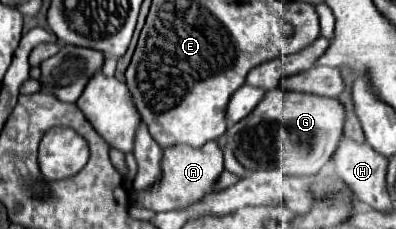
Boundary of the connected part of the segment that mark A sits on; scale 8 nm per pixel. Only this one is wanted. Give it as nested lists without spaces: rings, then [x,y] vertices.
[[[218,141],[206,143],[204,147],[176,145],[164,149],[164,163],[160,163],[160,167],[164,167],[164,175],[160,175],[160,183],[156,183],[152,191],[134,191],[134,203],[155,212],[183,209],[210,195],[224,171],[224,157],[220,155]]]

